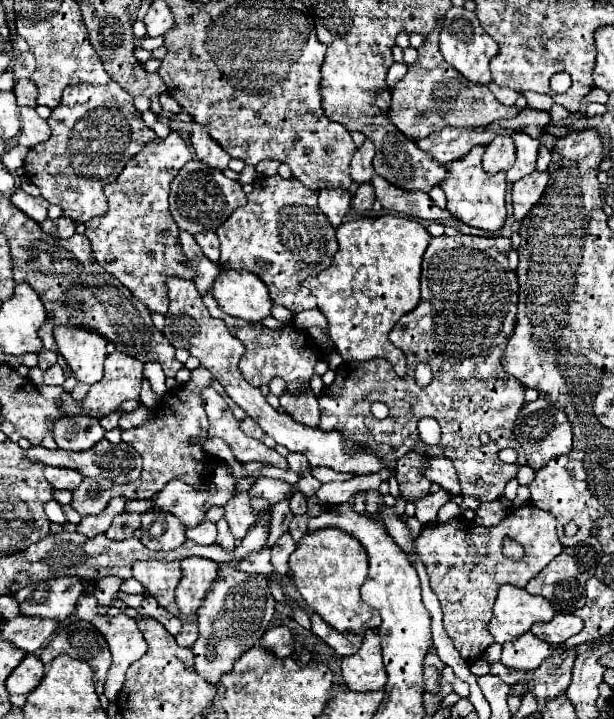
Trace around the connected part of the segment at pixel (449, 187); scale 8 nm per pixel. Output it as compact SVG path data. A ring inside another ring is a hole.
M474 147L474 151L470 151L464 159L456 163L448 163L448 177L440 183L440 187L446 193L448 211L452 213L452 217L456 217L466 225L494 233L502 229L506 221L506 203L504 203L506 175L498 173L490 177L482 169L482 155L484 155L484 147Z

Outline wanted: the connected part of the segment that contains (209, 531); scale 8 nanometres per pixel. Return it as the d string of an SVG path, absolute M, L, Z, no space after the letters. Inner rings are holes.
M202 521L198 527L184 527L186 539L196 541L198 545L212 545L212 535L216 535L216 527L210 521Z

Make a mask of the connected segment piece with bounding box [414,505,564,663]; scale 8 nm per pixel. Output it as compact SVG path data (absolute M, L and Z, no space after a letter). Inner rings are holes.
M526 505L514 509L510 517L496 527L476 527L464 517L456 517L446 525L424 525L422 533L414 541L414 551L426 567L432 591L440 599L446 633L454 639L460 655L472 663L482 657L488 645L494 643L488 633L488 621L498 589L506 583L524 589L528 579L536 577L564 551L564 547L556 533L554 515ZM506 537L524 547L522 559L514 561L502 555L502 541Z

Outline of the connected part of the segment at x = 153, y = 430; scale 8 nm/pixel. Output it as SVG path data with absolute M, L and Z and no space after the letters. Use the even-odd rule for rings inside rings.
M202 366L194 369L191 371L188 383L178 385L176 389L172 389L172 391L168 391L168 393L164 393L160 397L164 406L161 404L159 406L156 405L156 411L154 411L154 415L150 415L148 421L144 421L142 425L138 425L138 427L130 429L130 431L122 431L122 441L128 443L134 451L144 453L144 471L132 483L124 483L124 485L112 483L112 487L108 491L102 491L94 499L84 497L84 491L80 491L80 487L74 489L72 491L72 507L80 513L80 517L96 515L98 511L104 511L106 503L114 495L126 497L126 499L150 499L150 495L158 493L170 479L182 479L184 483L188 483L192 487L202 487L202 484L210 481L210 473L212 478L216 463L212 461L213 457L210 454L202 451L202 445L200 445L204 439L208 439L209 427L208 417L204 411L202 401L200 401L199 391L202 391L204 387L212 385L217 391L220 391L220 395L224 396L228 405L232 407L234 417L238 419L240 429L246 435L250 435L254 439L264 439L264 431L258 427L258 423L254 423L254 419L250 419L236 403L232 403L232 399L226 395L222 385L214 376L210 375L212 374ZM192 439L196 439L196 443L192 443Z

